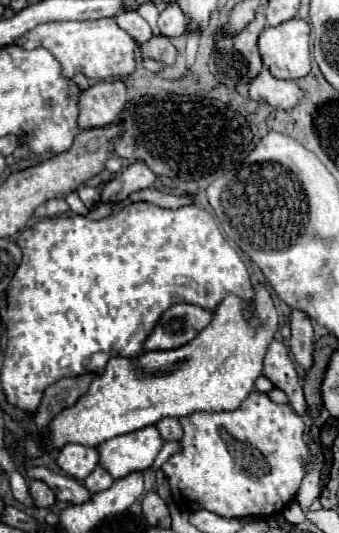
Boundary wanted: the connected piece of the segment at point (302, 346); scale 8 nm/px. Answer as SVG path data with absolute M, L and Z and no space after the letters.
M293 310L291 312L291 340L289 340L291 354L295 362L309 370L313 366L313 326L307 314Z

